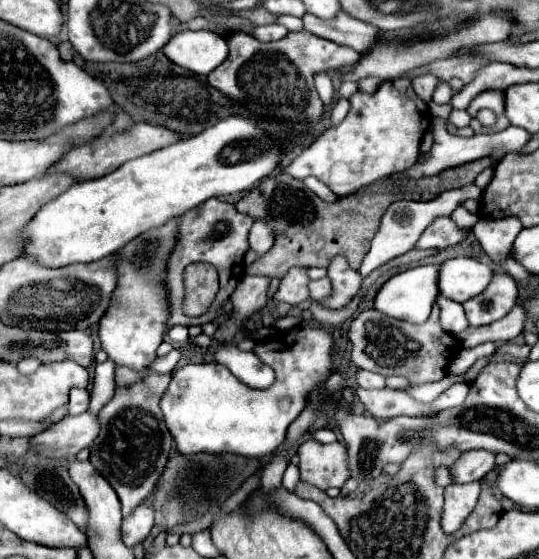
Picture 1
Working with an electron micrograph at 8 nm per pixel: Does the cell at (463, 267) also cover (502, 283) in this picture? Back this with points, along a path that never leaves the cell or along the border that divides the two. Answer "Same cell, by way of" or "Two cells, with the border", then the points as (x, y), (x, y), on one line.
Two cells, with the border (462, 303), (484, 292), (492, 282), (492, 277), (496, 274), (496, 270)

